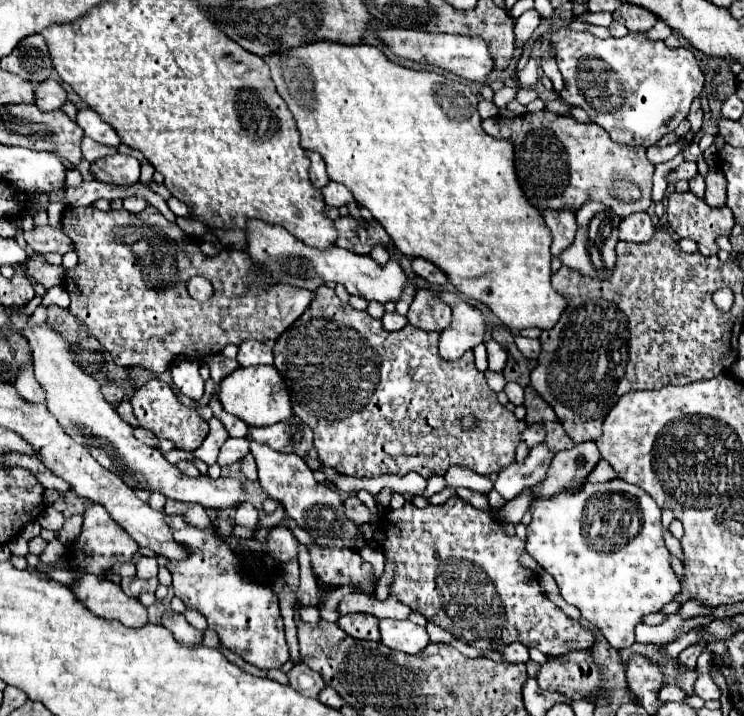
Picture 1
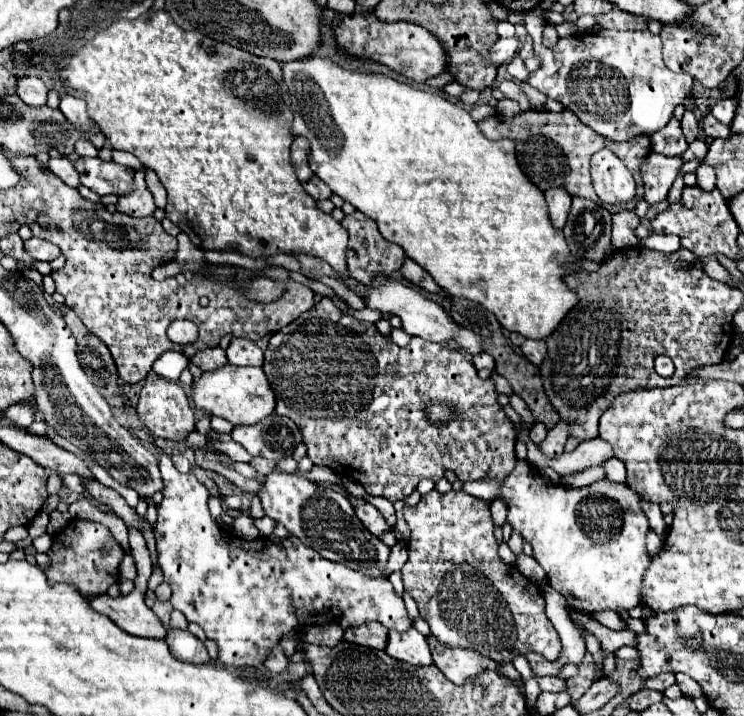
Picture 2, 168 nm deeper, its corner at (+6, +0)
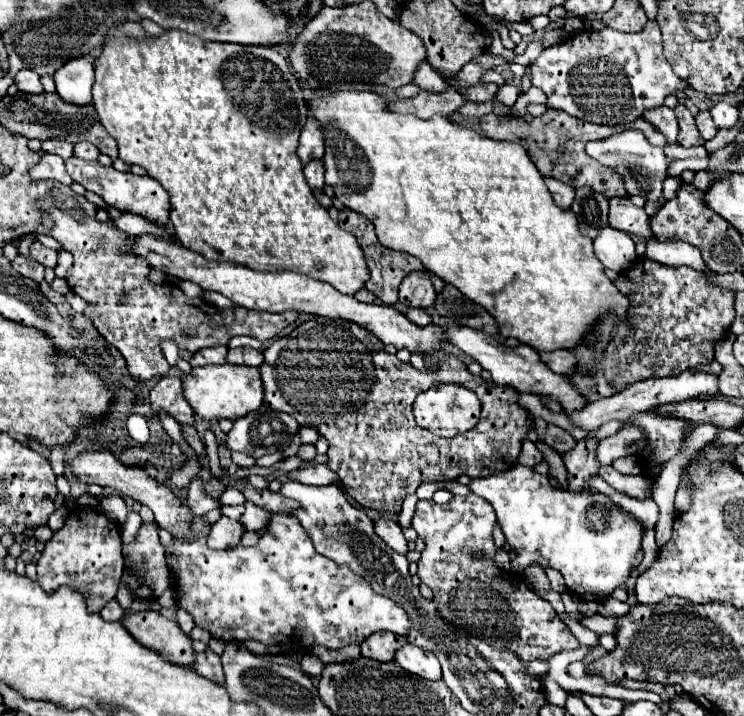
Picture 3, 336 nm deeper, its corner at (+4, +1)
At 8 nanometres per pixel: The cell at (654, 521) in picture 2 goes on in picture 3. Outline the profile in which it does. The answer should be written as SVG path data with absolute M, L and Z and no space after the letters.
M600 466L598 476L608 482L616 492L626 494L630 498L638 498L638 500L648 500L652 498L650 490L648 490L648 478L644 478L642 474L638 476L624 476L620 472L616 472L612 466Z

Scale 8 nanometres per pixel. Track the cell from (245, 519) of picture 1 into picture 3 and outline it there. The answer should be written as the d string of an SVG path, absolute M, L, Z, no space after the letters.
M228 488L222 496L220 496L220 504L244 504L244 496L240 490L236 488Z

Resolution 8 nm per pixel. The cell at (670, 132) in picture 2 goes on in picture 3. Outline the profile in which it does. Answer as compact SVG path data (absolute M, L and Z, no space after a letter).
M660 106L656 110L648 110L642 116L646 122L650 122L660 134L664 134L668 144L678 144L678 118L674 110Z

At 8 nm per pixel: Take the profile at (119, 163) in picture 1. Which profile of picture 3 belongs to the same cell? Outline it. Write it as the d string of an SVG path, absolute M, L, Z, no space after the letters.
M76 156L66 160L66 170L72 176L74 182L82 184L88 192L96 192L98 196L102 196L106 200L106 204L122 210L122 212L132 212L132 214L140 214L148 220L154 222L162 222L168 224L168 210L170 210L170 200L168 200L168 192L162 190L162 186L150 178L150 176L136 176L132 172L118 172L116 168L106 168L96 160L80 160Z

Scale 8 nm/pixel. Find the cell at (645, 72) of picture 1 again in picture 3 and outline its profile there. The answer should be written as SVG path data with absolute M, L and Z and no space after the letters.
M648 22L636 34L602 28L602 30L584 30L582 34L570 36L564 42L546 48L530 64L530 80L532 86L540 88L548 96L546 104L548 108L558 108L574 118L604 126L628 126L636 118L642 118L644 110L654 110L656 106L662 106L666 96L676 94L678 84L682 82L672 72L670 64L662 54L662 36L656 22Z

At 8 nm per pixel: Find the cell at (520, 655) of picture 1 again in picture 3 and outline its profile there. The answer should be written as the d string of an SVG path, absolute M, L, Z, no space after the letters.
M580 644L578 648L574 650L564 650L564 652L558 652L554 656L550 656L546 660L548 664L548 674L546 678L558 682L566 692L586 692L586 694L596 694L596 690L600 690L600 682L596 684L596 680L574 680L570 678L570 674L566 672L568 664L580 660L580 658L586 658L588 654L592 652L592 646L584 646Z

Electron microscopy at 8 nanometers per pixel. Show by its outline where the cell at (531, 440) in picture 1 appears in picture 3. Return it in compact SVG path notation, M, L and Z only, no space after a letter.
M548 424L544 442L546 442L546 446L550 446L552 450L556 450L560 454L566 452L566 450L570 450L576 444L576 440L566 430L562 430L560 426L554 426L554 424Z

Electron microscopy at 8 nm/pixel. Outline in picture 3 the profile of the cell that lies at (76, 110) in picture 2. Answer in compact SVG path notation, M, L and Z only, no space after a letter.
M76 58L74 62L66 62L54 74L56 90L60 98L74 106L88 106L92 102L92 84L94 84L94 68L86 58Z

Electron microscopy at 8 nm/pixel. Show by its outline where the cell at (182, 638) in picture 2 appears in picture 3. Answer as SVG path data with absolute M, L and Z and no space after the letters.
M206 650L204 654L194 654L194 670L212 682L224 682L220 656L212 650Z

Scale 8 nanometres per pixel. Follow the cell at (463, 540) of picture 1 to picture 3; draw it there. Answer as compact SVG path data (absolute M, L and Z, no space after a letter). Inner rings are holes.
M476 494L468 496L454 496L448 504L436 504L434 500L420 500L412 518L412 528L418 532L418 538L424 540L426 548L418 560L418 578L432 588L434 602L438 614L450 624L470 624L470 632L480 640L486 640L490 646L500 650L512 650L520 660L544 660L556 652L570 650L578 646L578 640L568 630L568 626L558 618L550 602L542 600L534 590L528 588L524 576L504 572L494 562L496 544L492 538L492 528L496 524L496 514L484 498ZM474 552L482 552L484 558L476 558Z

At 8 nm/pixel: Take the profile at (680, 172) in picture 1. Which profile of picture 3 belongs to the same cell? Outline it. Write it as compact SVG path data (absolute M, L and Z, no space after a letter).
M624 130L622 134L610 136L606 140L594 140L586 144L586 154L596 158L608 168L614 168L624 176L624 184L630 196L638 194L644 200L658 200L662 196L662 182L668 174L668 156L664 148L648 144L640 130Z

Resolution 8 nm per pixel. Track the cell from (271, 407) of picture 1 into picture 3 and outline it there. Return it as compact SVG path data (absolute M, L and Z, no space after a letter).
M218 364L218 366L200 366L192 368L190 374L182 380L184 396L194 408L194 412L204 420L236 420L244 418L248 412L256 412L264 404L264 386L258 368L236 366L236 364Z

